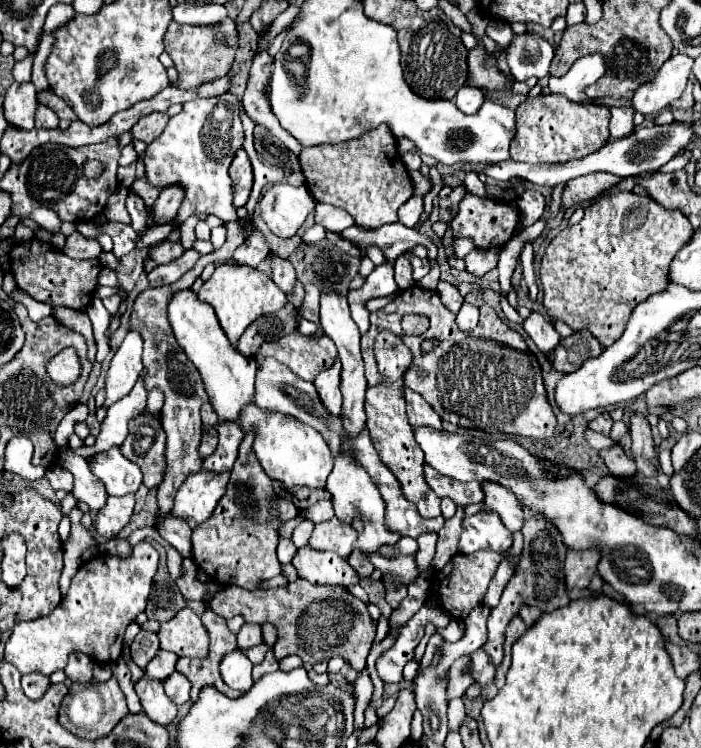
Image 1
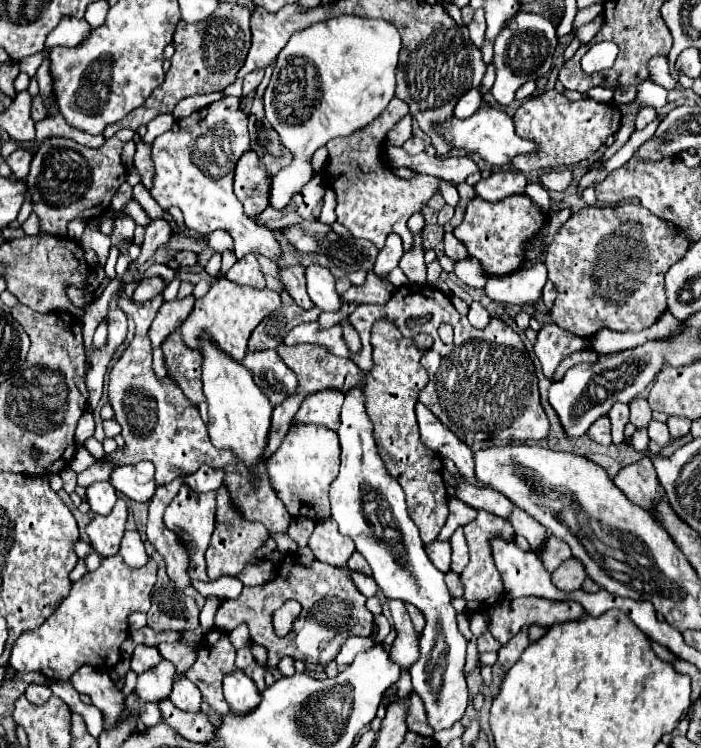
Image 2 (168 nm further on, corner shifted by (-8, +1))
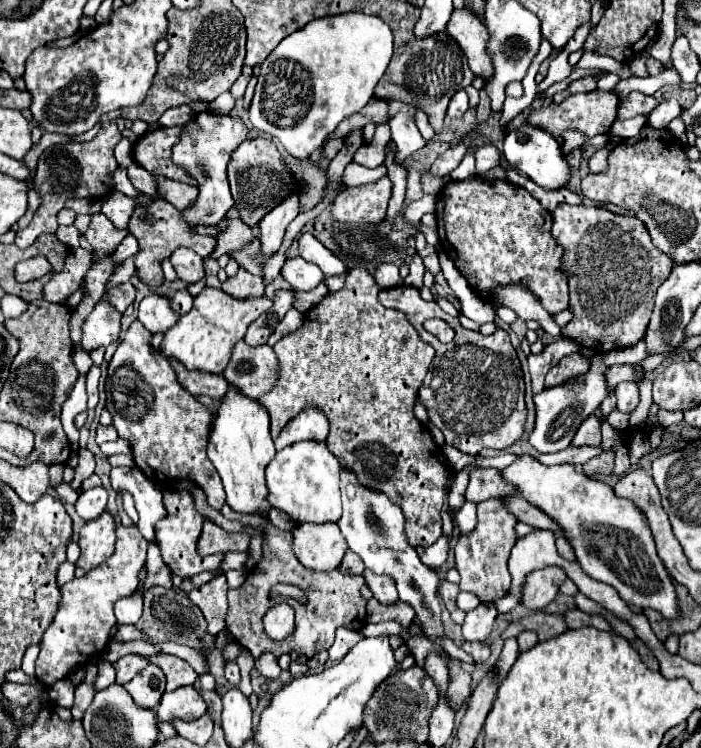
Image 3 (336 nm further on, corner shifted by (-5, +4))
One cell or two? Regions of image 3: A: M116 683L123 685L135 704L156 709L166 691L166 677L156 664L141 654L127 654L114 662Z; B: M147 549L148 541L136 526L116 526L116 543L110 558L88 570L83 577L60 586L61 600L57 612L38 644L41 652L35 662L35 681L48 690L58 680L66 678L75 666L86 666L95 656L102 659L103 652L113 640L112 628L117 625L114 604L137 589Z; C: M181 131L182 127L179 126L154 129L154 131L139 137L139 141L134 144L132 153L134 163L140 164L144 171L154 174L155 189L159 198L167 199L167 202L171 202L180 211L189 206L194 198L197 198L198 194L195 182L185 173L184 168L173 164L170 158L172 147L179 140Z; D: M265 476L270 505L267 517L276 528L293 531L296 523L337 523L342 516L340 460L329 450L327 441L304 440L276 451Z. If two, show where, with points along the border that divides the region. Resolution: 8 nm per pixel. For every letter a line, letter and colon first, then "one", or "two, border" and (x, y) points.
A: two, border (149, 664), (129, 681), (122, 684)
B: one
C: two, border (154, 175), (159, 174), (194, 186)
D: two, border (270, 507), (276, 507), (284, 511), (296, 522)

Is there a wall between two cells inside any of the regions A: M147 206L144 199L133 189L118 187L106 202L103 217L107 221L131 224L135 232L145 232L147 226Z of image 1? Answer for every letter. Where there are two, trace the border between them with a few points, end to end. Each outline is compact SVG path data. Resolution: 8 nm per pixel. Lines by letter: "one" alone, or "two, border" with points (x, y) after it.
A: two, border (128, 189), (124, 204), (131, 223)

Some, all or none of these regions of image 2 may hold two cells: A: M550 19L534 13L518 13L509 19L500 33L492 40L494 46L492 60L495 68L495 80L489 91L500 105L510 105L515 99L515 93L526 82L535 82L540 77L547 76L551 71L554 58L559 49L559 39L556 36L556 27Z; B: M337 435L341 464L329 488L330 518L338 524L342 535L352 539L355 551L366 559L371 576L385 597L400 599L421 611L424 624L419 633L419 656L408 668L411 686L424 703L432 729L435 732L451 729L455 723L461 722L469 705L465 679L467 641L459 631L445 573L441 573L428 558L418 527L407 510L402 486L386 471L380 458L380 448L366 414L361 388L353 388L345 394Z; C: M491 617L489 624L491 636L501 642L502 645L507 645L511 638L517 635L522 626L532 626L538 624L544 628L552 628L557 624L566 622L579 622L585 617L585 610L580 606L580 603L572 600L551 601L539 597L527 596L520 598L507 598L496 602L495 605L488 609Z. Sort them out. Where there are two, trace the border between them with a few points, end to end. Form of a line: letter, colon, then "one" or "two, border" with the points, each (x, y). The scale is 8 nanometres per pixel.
A: one
B: one
C: one

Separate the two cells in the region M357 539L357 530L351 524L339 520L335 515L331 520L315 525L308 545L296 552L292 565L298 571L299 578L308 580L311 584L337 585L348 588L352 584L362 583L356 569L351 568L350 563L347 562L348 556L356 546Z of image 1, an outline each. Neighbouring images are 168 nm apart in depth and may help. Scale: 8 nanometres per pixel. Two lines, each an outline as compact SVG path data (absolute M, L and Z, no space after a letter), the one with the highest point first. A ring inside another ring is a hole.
M335 515L331 520L315 525L308 545L314 550L334 552L347 559L355 548L357 539L357 530Z
M310 545L296 552L292 565L298 571L300 579L311 584L337 585L349 587L362 580L355 568L350 567L347 559L330 551L320 551L310 548Z

